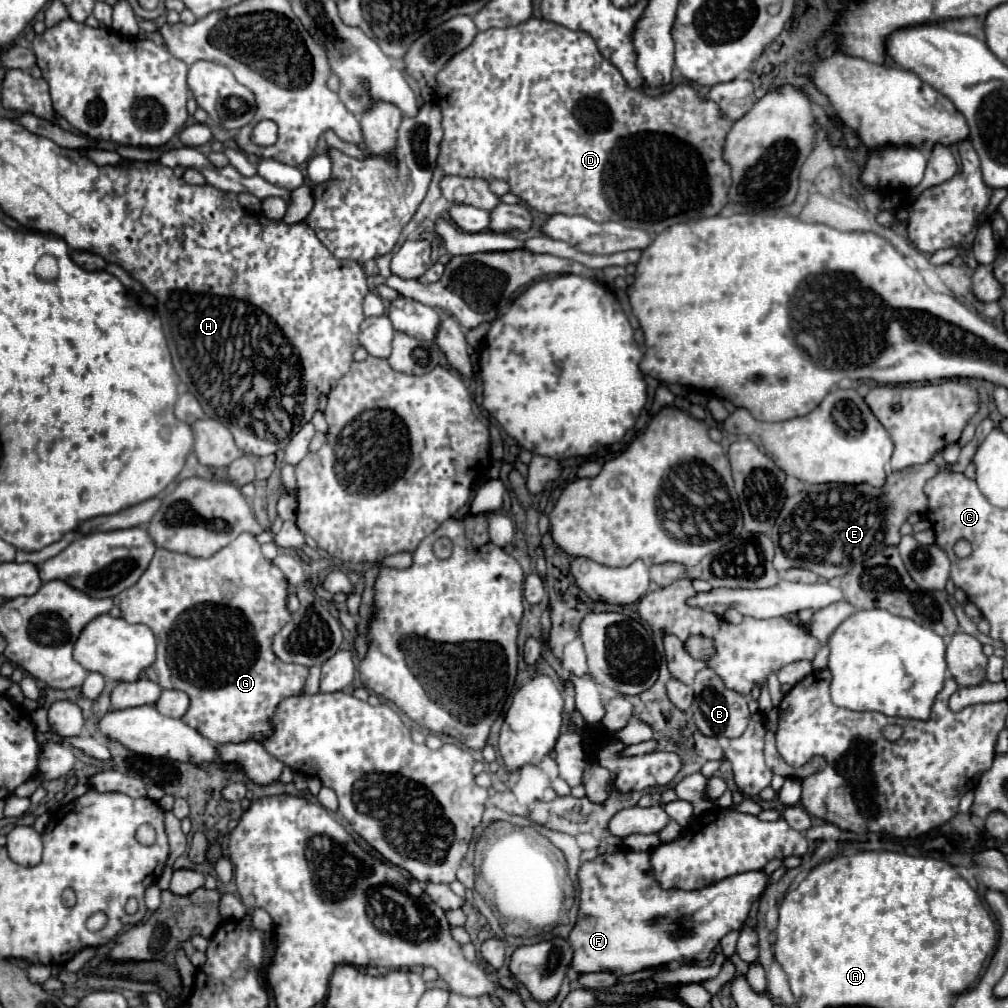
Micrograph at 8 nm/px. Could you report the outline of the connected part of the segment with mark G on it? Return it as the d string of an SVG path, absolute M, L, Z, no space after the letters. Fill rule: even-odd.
M241 533L231 545L223 547L209 559L157 549L153 563L147 567L139 581L121 591L115 599L121 617L129 623L147 625L157 637L157 659L151 667L143 669L139 679L149 679L163 689L185 691L191 699L183 721L199 731L203 737L219 743L239 743L271 735L269 717L281 699L297 695L309 673L307 667L287 665L277 661L271 651L273 635L291 619L287 611L287 579L281 569L261 555L261 547L253 533Z

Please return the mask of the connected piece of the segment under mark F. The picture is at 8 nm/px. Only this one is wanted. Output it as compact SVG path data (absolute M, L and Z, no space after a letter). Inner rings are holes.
M621 849L583 863L579 885L579 917L569 935L575 949L573 971L627 975L673 961L705 961L721 937L733 929L743 929L749 909L769 885L769 875L759 869L727 877L727 881L717 881L697 891L663 891L651 873L649 853Z

